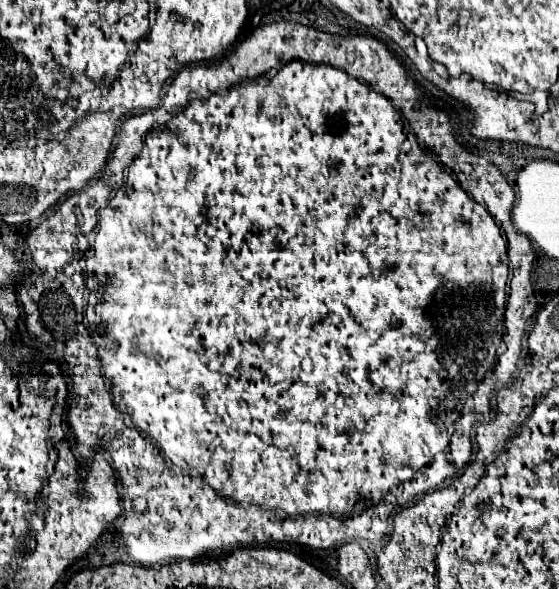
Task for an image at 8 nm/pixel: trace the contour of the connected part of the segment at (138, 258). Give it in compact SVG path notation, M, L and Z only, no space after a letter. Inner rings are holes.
M278 21L278 22L273 22L273 23L268 23L268 24L266 24L266 25L264 25L264 27L258 27L258 29L255 29L255 30L254 30L254 32L253 32L253 33L252 33L252 34L251 34L251 35L250 35L250 36L249 36L249 37L248 37L248 38L246 38L246 39L245 39L245 41L242 41L242 42L240 42L240 43L239 43L239 44L238 44L238 45L237 45L237 46L236 46L236 47L235 47L235 48L234 48L234 50L233 50L233 51L231 51L231 52L230 52L230 53L229 53L229 54L227 54L227 55L226 55L226 57L225 57L225 58L224 58L224 59L223 59L223 60L221 60L221 61L219 61L219 63L216 63L216 64L219 64L219 65L214 65L214 64L212 64L212 66L200 66L200 65L198 65L198 66L194 66L194 67L186 67L186 68L183 68L183 69L184 69L184 70L181 70L181 71L180 71L180 72L178 72L178 73L177 73L177 74L176 74L176 75L175 75L175 77L174 77L174 78L173 78L173 79L172 79L172 81L171 81L171 83L170 83L170 84L169 84L169 85L168 85L168 87L167 87L167 88L166 88L166 89L165 89L165 95L163 95L163 97L166 97L166 98L164 98L164 99L167 99L167 100L166 100L166 101L165 101L165 103L164 103L164 102L163 102L163 103L162 103L162 104L160 104L160 106L162 106L162 107L164 107L164 108L166 108L166 107L167 107L167 109L168 109L168 108L169 108L169 107L170 107L170 105L172 105L172 104L173 104L173 102L174 102L174 107L173 107L173 108L172 108L172 109L174 109L174 111L175 111L175 106L178 106L178 107L176 107L176 108L180 108L180 107L181 107L181 108L182 108L182 109L180 109L180 111L178 111L178 115L176 115L176 117L172 117L172 119L170 119L170 121L168 121L168 123L164 123L164 125L162 125L162 127L158 127L158 129L155 129L155 127L156 127L156 126L157 126L157 125L156 125L156 123L157 123L157 121L156 121L156 120L154 120L154 119L153 119L153 120L152 120L152 118L154 118L154 115L155 115L155 112L158 112L158 108L157 108L157 109L153 109L153 110L149 110L149 111L148 111L148 112L147 112L147 113L145 113L145 114L144 114L144 115L140 115L140 116L133 116L133 117L131 117L131 118L130 118L130 119L128 119L128 120L126 120L126 121L125 121L125 122L123 122L123 124L122 124L122 125L123 125L123 126L122 126L122 129L121 129L121 130L120 130L120 132L119 132L119 133L120 133L120 134L119 134L119 139L118 139L118 142L117 142L117 144L116 144L116 146L115 146L115 147L114 147L114 148L113 148L113 152L112 152L112 156L111 156L111 157L110 157L110 159L109 159L109 161L108 161L108 163L107 163L107 164L106 164L106 166L105 166L105 168L104 168L104 170L103 170L103 172L102 172L102 173L103 173L103 176L101 176L101 177L99 177L99 176L97 176L97 177L94 177L94 178L92 178L92 179L91 179L91 180L90 180L90 182L89 182L89 183L88 183L88 185L87 185L87 186L86 186L86 187L84 187L84 188L83 188L83 189L82 189L82 190L81 190L81 191L76 191L76 193L72 193L72 195L68 195L68 197L66 197L66 199L64 199L64 203L60 203L60 205L58 205L58 207L56 207L56 209L54 209L54 213L52 213L52 215L50 215L50 217L46 217L46 219L44 219L44 221L42 221L42 223L40 223L40 225L38 225L38 227L36 227L36 229L34 229L34 231L30 231L30 235L28 235L28 239L26 239L26 241L28 241L28 245L30 245L30 247L32 247L32 263L34 263L34 269L32 269L32 271L26 271L26 273L24 273L24 275L22 275L22 277L20 277L20 285L18 285L18 291L16 291L16 293L18 293L18 299L20 299L20 303L22 303L22 309L24 309L24 313L26 313L26 315L24 315L24 323L26 323L26 331L28 331L28 335L30 335L30 339L32 339L32 343L34 343L34 345L36 345L36 347L38 347L38 349L40 349L40 347L42 347L42 353L44 353L44 355L46 355L46 357L48 357L48 359L52 359L52 361L56 361L56 363L58 363L58 365L60 365L60 373L62 373L62 377L64 377L64 379L66 379L66 383L68 383L68 397L66 397L66 403L68 403L68 407L66 407L66 421L68 421L68 427L70 427L70 433L72 433L72 437L74 437L74 443L76 443L76 451L78 451L78 455L80 455L80 457L82 457L82 459L84 459L84 461L92 461L92 459L94 459L94 455L96 455L96 453L98 453L98 451L102 451L102 449L104 449L104 451L106 451L106 453L108 453L108 455L110 455L110 459L112 459L112 461L110 461L110 465L112 465L112 469L114 469L114 473L115 473L115 479L116 479L116 484L117 484L117 488L118 488L118 490L119 490L119 493L120 493L120 495L122 495L122 499L123 499L123 509L124 509L124 521L122 521L122 527L120 527L120 537L122 537L122 543L124 543L124 547L126 547L126 551L128 551L128 555L130 555L130 559L132 559L132 561L134 561L134 563L136 563L136 565L146 565L146 567L148 567L148 565L152 565L152 563L174 563L174 561L180 561L180 559L200 559L200 557L202 557L202 555L204 555L204 557L210 557L210 553L212 553L212 557L214 557L214 555L230 555L230 553L232 553L232 551L234 551L234 549L236 549L236 547L250 547L250 545L254 545L254 547L260 547L260 545L266 545L266 543L268 543L268 545L272 545L272 543L290 543L290 541L300 541L300 545L304 545L304 547L312 547L312 548L308 548L308 552L310 552L310 553L309 553L309 554L308 554L308 558L309 558L309 557L310 557L310 558L311 558L311 560L313 560L313 550L322 550L322 549L330 549L330 547L334 547L334 548L335 548L335 549L336 549L336 551L337 551L337 549L338 549L338 548L339 548L339 547L340 547L340 546L341 546L341 545L343 545L343 544L345 544L345 543L350 543L350 542L353 542L353 541L370 541L370 543L372 543L372 541L380 541L380 539L384 539L384 537L386 537L386 533L388 533L388 521L390 521L390 517L392 517L392 513L396 513L396 509L400 509L400 507L406 507L406 505L408 505L408 503L414 503L414 501L418 501L418 499L420 499L420 497L422 497L422 495L426 495L426 491L424 491L424 487L420 487L420 483L408 483L408 487L406 487L406 489L404 489L404 495L402 495L402 491L390 491L390 489L392 489L392 487L396 487L396 485L402 485L402 483L404 483L404 481L410 481L410 479L412 479L412 477L414 477L414 473L416 473L416 479L428 479L428 483L432 483L432 487L436 487L436 483L444 483L444 481L446 481L446 479L448 479L448 477L452 477L452 475L454 475L454 473L458 473L458 471L462 471L462 469L464 469L464 465L466 465L466 463L468 463L468 461L470 461L470 455L472 455L472 443L470 443L470 431L472 431L472 423L470 423L470 419L468 419L468 421L466 421L466 423L464 423L464 421L462 421L462 405L464 405L464 401L466 401L466 399L468 399L468 397L472 397L472 393L474 393L474 391L476 391L476 379L480 379L480 375L484 375L484 371L488 371L488 367L494 367L494 365L496 365L496 351L498 351L498 337L500 337L500 343L502 343L502 337L504 337L504 333L506 333L506 329L504 329L504 313L506 313L506 323L508 323L508 331L516 331L516 339L522 339L522 337L524 337L524 333L526 333L526 327L528 327L528 323L530 323L530 319L532 319L532 317L534 317L534 313L536 313L536 309L538 309L538 305L536 305L536 299L534 299L534 291L532 291L532 261L534 261L534 249L532 249L532 243L530 243L530 239L528 239L528 237L526 237L526 235L524 235L524 233L518 233L518 231L514 231L514 229L512 229L512 221L510 221L510 211L512 211L512 205L514 205L514 191L512 191L512 187L510 187L510 183L508 183L508 181L506 181L506 179L504 179L504 175L502 175L502 173L500 173L500 169L498 169L498 167L496 167L496 165L494 165L494 163L490 163L490 161L486 161L486 159L484 159L484 157L482 157L482 155L476 155L476 153L470 153L470 151L468 151L468 149L466 149L466 147L464 147L464 145L460 145L460 143L458 143L458 141L456 141L456 137L454 137L454 129L452 129L452 121L450 121L450 115L449 115L449 113L448 113L448 112L447 112L447 111L445 111L445 110L444 110L444 109L437 109L437 108L436 108L436 107L410 107L410 105L412 105L412 101L410 101L410 99L414 99L414 97L412 97L412 95L414 95L414 83L410 83L410 77L408 77L408 73L406 73L406 69L404 69L404 67L402 67L402 65L400 65L400 61L398 61L398 59L396 59L396 57L394 57L394 55L392 55L392 53L390 53L390 51L388 51L388 47L386 47L386 45L384 45L384 43L382 43L382 41L378 41L378 39L374 39L374 37L370 37L370 35L346 35L346 37L342 37L342 35L332 35L332 33L324 33L324 31L316 31L316 29L310 29L310 27L304 27L304 25L300 25L300 23L295 23L295 22L289 22L289 21ZM278 67L280 67L280 71L278 71L278 73L276 73L276 77L272 77L272 79L266 79L266 77L258 77L258 76L260 76L260 75L264 75L264 73L268 73L268 71L270 71L270 69L278 69ZM228 69L230 69L230 77L232 77L232 73L234 73L234 79L230 79L230 81L228 81L228 79L226 79L226 75L228 75ZM366 83L368 83L368 85L372 85L372 87L376 87L376 89L378 89L378 91L380 91L380 87L382 87L382 93L384 93L384 95L386 95L386 97L388 97L388 99L390 99L390 101L392 101L392 103L390 103L390 101L388 101L388 99L386 99L386 97L384 97L384 95L380 95L380 93L376 93L376 91L372 91L372 87L368 87L368 85L366 85ZM128 166L130 166L130 169L128 169L128 171L130 171L130 173L128 173L128 179L126 179L126 181L124 181L124 175L123 175L123 171L124 171L124 169L125 169L125 168L127 168L127 167L128 167ZM494 221L496 221L496 223L498 223L498 225L500 225L500 227L502 227L502 229L504 229L504 233L506 233L506 239L508 239L508 253L506 253L506 241L504 241L504 237L502 237L502 231L500 231L500 227L498 227L498 225L496 225L496 223L494 223ZM94 227L96 227L96 237L94 237L94 243L92 243L92 251L90 251L90 255L88 255L88 257L86 257L86 251L88 251L88 249L90 249L90 237L88 237L88 235L92 235L92 231L94 231ZM508 257L510 257L510 269L512 269L512 275L514 275L514 277L512 277L512 281L510 281L510 297L508 297L508 307L506 307L506 279L508 279ZM180 469L184 469L184 471L188 471L188 473L192 473L192 475L194 475L194 477L200 477L200 479L202 479L202 483L196 483L196 479L192 479L192 475L184 475L184 471L180 471Z

